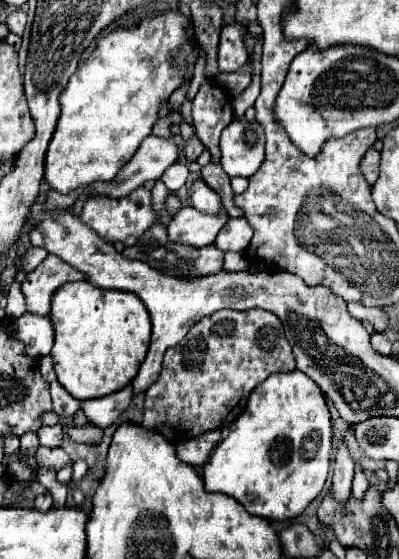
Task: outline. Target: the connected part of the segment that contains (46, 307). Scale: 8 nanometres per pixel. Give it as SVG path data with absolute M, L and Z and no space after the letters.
M49 254L33 272L29 272L27 280L23 282L27 310L35 314L49 314L55 290L75 280L85 280L85 274L69 266L59 256Z

